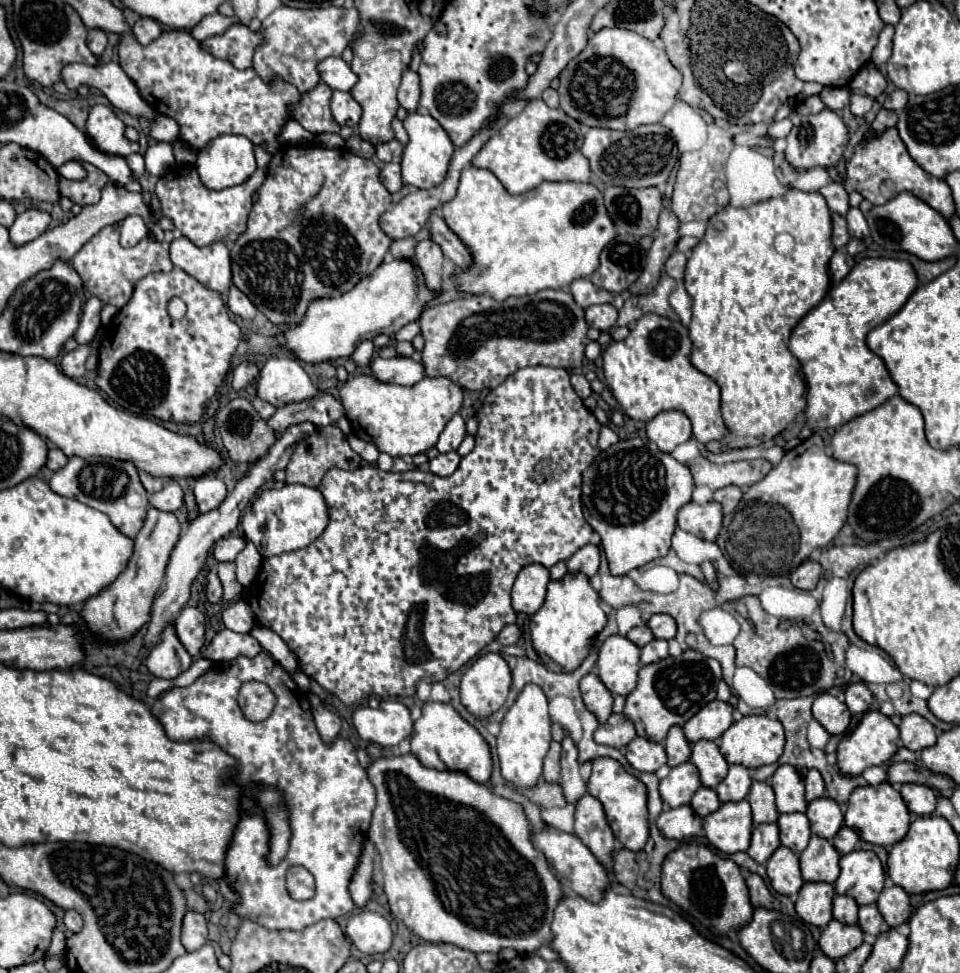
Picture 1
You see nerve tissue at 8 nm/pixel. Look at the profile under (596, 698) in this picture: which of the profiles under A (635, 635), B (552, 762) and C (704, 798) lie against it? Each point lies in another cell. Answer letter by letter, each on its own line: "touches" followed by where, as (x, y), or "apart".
A: apart
B: apart
C: apart

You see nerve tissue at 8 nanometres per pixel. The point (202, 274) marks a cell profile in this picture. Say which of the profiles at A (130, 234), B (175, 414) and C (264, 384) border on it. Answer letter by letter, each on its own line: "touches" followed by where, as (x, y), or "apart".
A: apart
B: touches (198, 280)
C: apart

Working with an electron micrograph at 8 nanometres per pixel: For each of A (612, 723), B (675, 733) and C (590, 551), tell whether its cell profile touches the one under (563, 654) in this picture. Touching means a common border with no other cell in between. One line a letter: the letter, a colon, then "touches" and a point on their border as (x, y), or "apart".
A: apart
B: apart
C: touches (579, 572)

